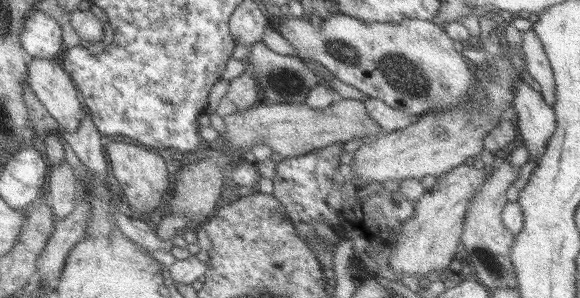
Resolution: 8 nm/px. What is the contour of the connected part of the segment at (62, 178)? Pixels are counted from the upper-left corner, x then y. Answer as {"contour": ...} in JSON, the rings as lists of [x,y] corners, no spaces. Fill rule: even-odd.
{"contour":[[[64,159],[49,165],[48,176],[45,198],[49,209],[53,211],[54,222],[59,222],[73,211],[76,179]]]}

